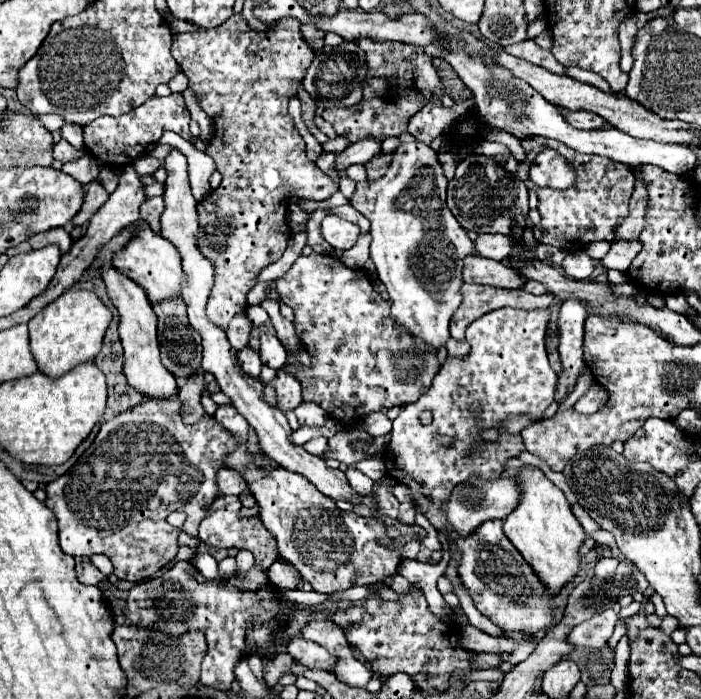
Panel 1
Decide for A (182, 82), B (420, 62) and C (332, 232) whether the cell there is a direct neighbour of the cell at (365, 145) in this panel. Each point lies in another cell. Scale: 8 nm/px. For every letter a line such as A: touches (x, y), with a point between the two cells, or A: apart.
A: apart
B: touches (366, 138)
C: apart

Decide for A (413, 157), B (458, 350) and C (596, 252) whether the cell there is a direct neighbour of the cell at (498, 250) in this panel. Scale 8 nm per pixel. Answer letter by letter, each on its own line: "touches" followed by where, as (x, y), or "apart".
A: touches (476, 247)
B: apart
C: apart

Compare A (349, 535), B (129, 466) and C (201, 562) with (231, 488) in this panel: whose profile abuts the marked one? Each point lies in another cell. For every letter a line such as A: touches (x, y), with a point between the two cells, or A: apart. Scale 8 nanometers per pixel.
A: touches (240, 473)
B: touches (216, 480)
C: apart

